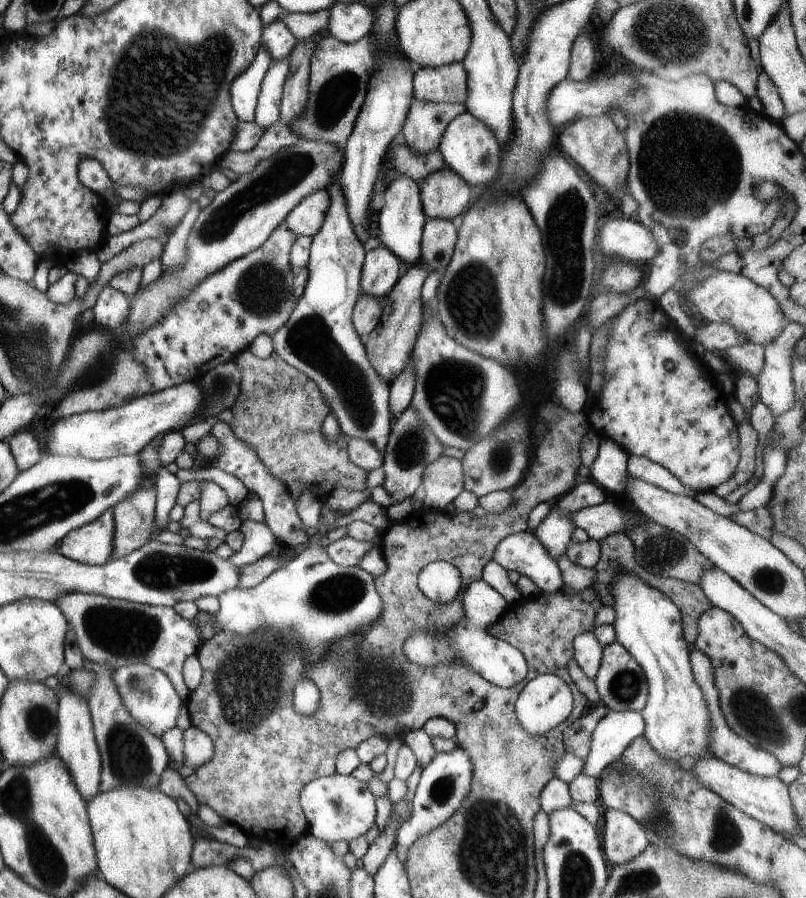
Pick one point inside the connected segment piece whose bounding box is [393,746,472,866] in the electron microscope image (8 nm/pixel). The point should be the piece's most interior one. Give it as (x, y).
(443, 783)

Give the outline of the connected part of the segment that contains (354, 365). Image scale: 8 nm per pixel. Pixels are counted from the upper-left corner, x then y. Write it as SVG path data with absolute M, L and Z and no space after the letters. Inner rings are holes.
M338 174L325 188L330 196L330 205L325 211L323 224L312 236L310 255L306 264L308 277L303 292L283 326L280 326L270 338L272 350L279 358L317 384L322 398L335 415L343 436L347 436L347 430L365 430L363 438L369 441L382 456L390 431L391 416L393 416L389 410L390 383L385 382L371 366L364 349L363 339L355 332L352 325L352 308L360 295L359 281L364 250L362 242L353 232L341 189L336 184L337 181Z

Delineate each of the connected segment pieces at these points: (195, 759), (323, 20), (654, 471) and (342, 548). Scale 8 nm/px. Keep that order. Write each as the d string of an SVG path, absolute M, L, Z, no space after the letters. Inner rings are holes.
M193 725L183 730L183 765L197 768L213 756L213 743L207 734Z
M329 9L318 10L314 13L287 13L282 11L277 19L285 23L285 26L298 41L306 41L327 34L329 11Z
M628 454L625 470L643 482L650 482L673 494L685 495L689 490L680 480L677 480L664 466L651 462L648 458Z
M381 535L372 538L370 541L358 541L349 536L330 542L324 549L327 556L339 566L355 567L358 560L369 549L379 547Z

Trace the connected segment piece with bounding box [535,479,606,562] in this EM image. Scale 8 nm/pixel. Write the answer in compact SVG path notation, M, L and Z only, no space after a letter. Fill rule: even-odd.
M591 479L578 480L571 490L554 501L549 512L541 517L535 528L536 539L556 562L570 541L569 518L583 507L590 507L605 500L605 490Z

